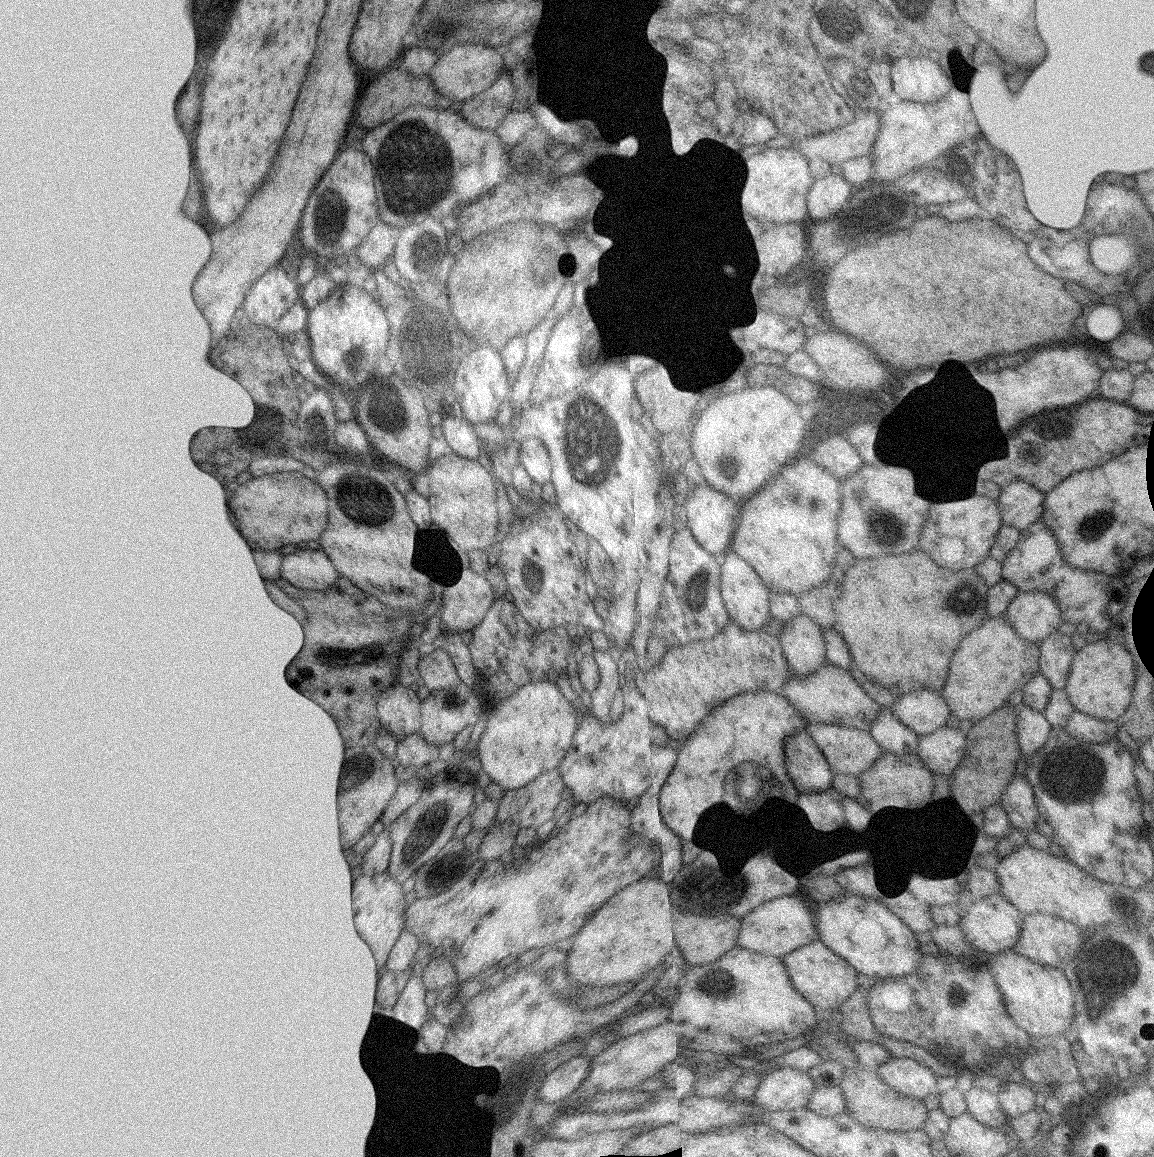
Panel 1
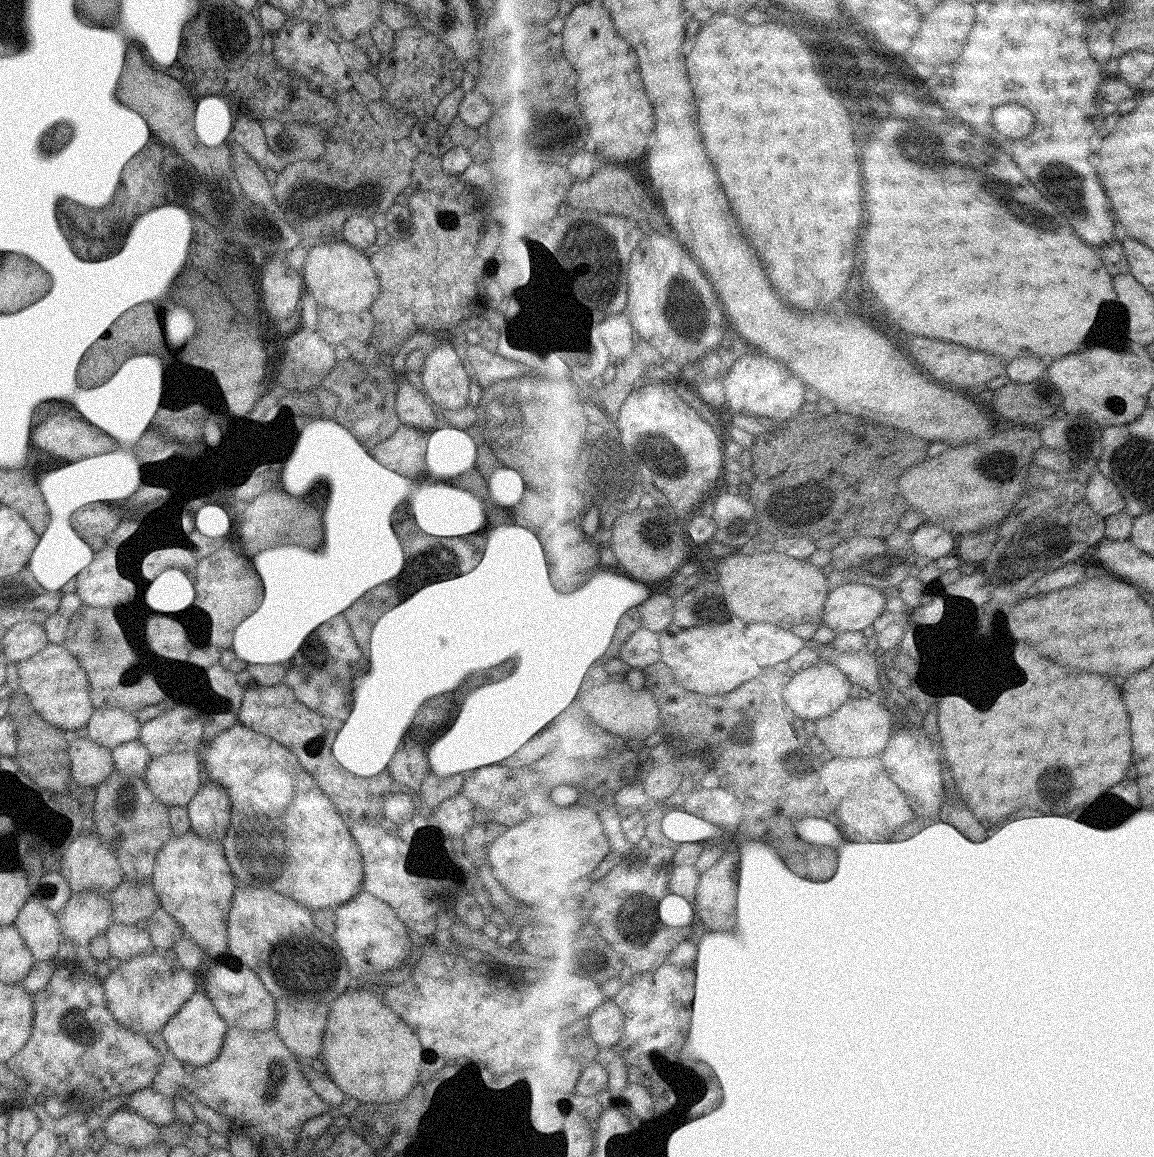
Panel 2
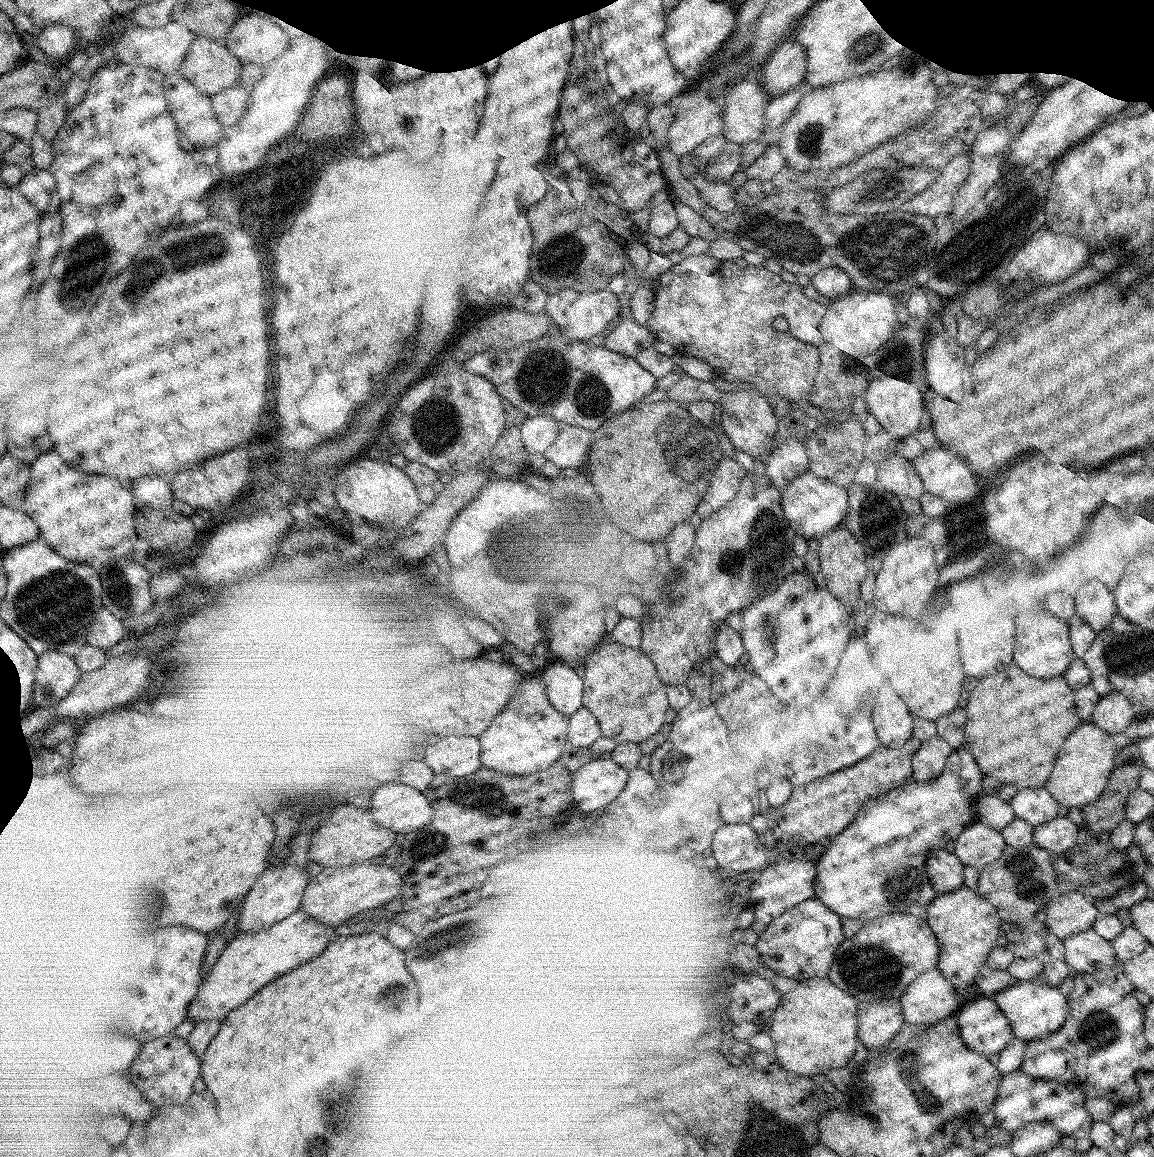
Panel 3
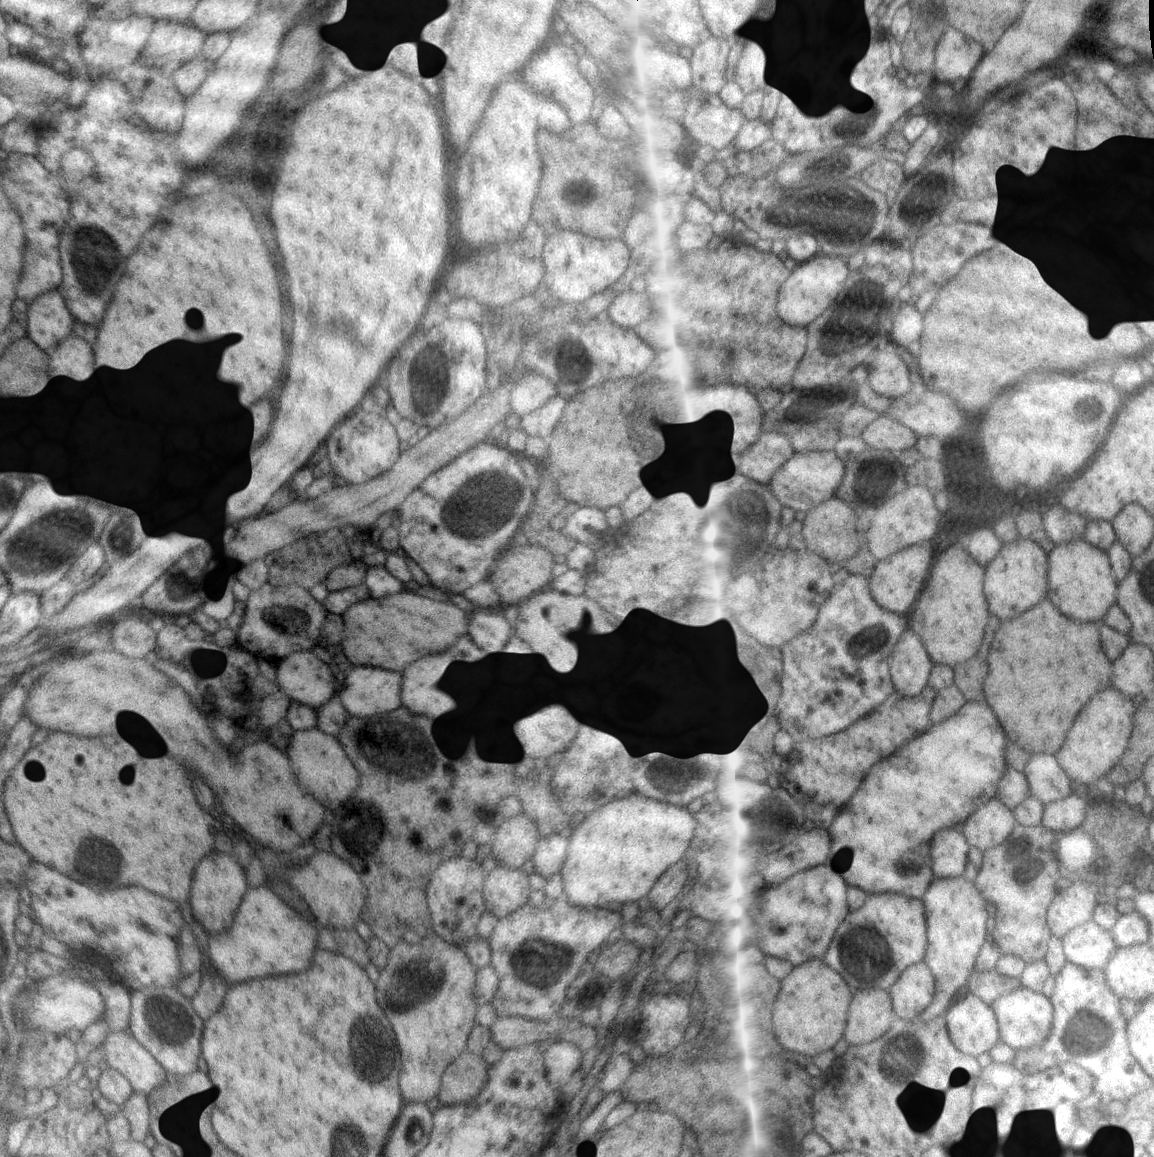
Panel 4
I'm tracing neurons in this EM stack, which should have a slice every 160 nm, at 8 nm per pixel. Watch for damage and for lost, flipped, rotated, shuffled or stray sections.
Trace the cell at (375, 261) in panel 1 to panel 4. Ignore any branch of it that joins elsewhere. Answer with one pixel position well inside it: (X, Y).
(531, 393)

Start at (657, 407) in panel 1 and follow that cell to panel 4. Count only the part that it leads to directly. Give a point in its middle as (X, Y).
(830, 528)

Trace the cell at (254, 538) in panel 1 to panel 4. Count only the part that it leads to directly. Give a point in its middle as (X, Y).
(389, 632)

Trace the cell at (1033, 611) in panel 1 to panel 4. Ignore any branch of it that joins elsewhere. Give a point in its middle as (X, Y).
(1133, 671)

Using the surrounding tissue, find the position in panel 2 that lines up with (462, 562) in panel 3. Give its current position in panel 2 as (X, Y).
(710, 463)

